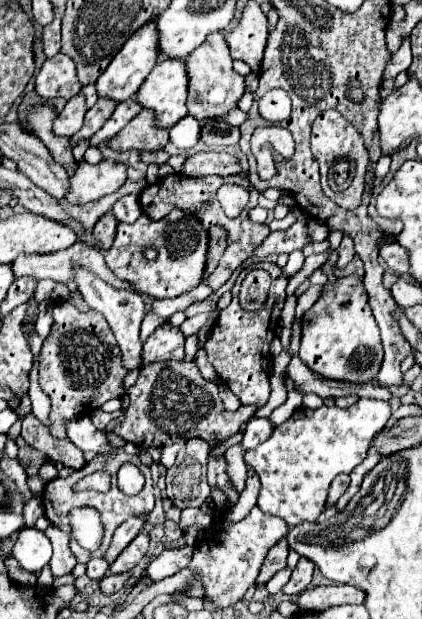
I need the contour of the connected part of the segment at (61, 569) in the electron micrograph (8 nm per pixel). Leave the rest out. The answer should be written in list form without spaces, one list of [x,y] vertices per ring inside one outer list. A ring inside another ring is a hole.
[[[48,526],[44,533],[51,541],[53,547],[52,560],[50,560],[50,570],[52,574],[58,578],[58,576],[64,576],[64,574],[70,574],[76,566],[76,556],[70,552],[68,548],[68,540],[70,536],[66,536],[60,528],[56,526]]]

